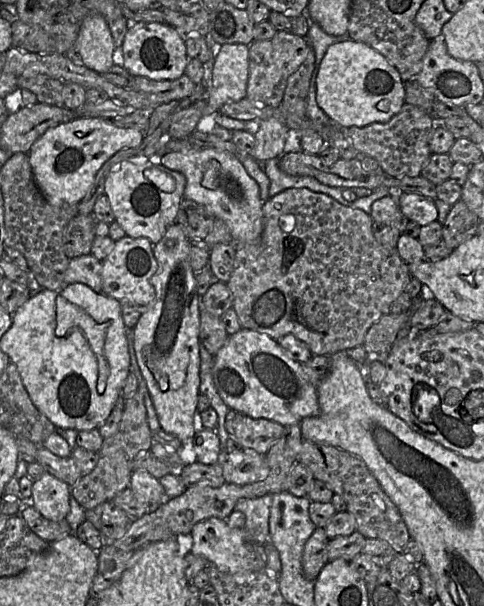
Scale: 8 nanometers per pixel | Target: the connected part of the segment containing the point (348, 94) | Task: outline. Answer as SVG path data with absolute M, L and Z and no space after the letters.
M353 40L330 45L318 66L316 98L320 108L340 128L386 123L405 104L405 88L398 70L371 46Z

